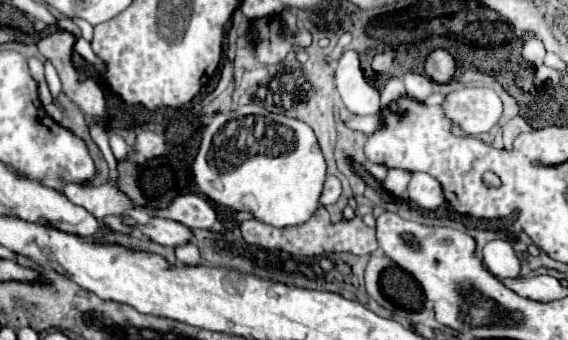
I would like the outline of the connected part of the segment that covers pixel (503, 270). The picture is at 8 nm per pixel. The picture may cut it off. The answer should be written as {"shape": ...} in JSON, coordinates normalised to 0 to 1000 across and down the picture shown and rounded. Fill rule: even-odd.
{"shape":[[[863,709],[849,738],[856,785],[877,815],[912,815],[915,768],[894,709]]]}

